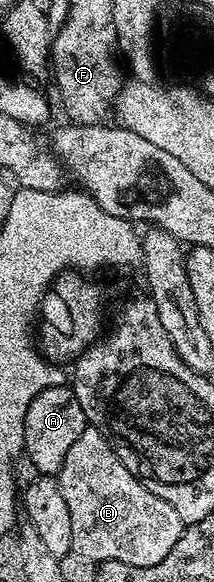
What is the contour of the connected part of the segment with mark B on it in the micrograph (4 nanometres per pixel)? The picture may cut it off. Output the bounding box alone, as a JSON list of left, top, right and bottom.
[58,424,185,565]

